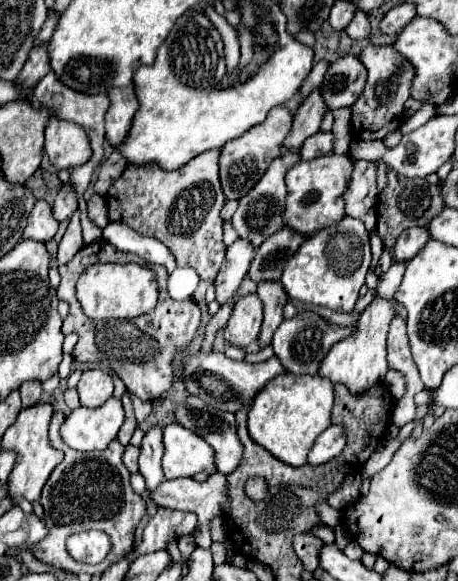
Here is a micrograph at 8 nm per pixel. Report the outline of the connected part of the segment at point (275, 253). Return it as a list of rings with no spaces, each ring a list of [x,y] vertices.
[[[281,229],[279,233],[271,235],[257,251],[255,259],[251,261],[249,277],[253,281],[279,281],[285,269],[285,263],[295,255],[303,239],[309,235],[295,233],[293,229]]]

